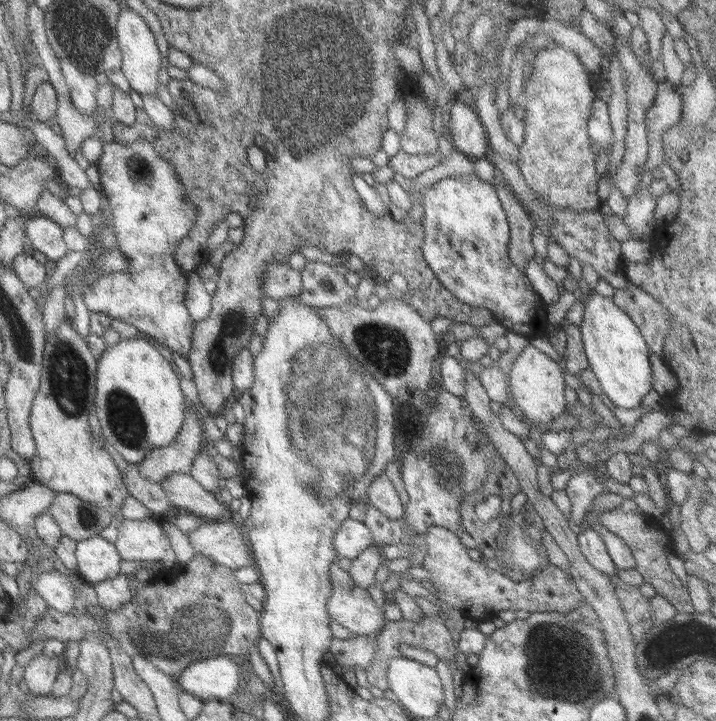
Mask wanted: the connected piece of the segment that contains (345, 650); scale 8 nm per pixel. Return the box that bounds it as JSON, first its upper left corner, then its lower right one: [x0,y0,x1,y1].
[328,636,375,670]

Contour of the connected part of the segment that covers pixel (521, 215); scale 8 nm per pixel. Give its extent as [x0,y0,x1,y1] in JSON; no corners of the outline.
[494,183,535,272]

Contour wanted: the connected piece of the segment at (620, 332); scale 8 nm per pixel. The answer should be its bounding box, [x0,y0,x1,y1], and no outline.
[579,294,651,409]

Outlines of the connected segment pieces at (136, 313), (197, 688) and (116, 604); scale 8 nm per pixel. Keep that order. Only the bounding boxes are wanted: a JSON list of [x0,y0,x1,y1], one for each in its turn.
[[82,138,194,358],[173,656,242,702],[92,573,134,613]]

